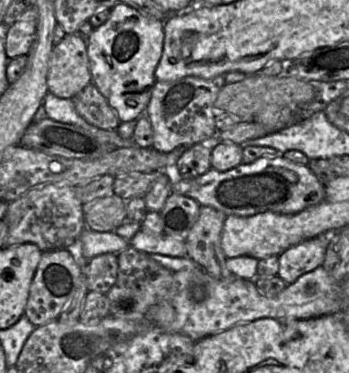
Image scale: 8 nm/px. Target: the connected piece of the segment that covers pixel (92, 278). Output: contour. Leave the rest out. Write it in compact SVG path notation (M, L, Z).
M102 254L87 262L86 277L89 292L107 294L118 275L118 254Z

